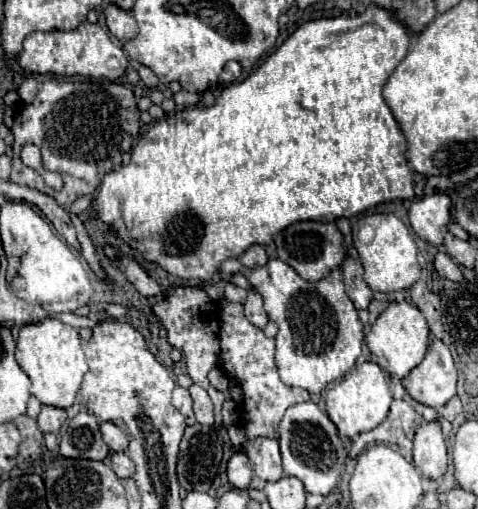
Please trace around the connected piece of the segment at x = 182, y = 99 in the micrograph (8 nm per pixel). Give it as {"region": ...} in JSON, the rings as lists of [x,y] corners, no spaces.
{"region":[[[181,90],[181,92],[177,92],[177,94],[173,96],[173,100],[175,100],[179,106],[197,106],[199,100],[201,100],[201,96],[199,96],[199,94],[189,94],[189,92]]]}

